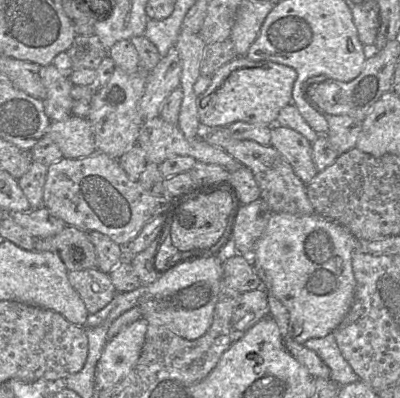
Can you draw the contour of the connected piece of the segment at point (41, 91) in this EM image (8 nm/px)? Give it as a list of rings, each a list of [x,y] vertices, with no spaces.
[[[37,65],[38,82],[26,83],[21,85],[22,91],[26,92],[32,97],[38,98],[43,101],[44,111],[51,121],[62,121],[72,115],[72,98],[70,95],[73,84],[69,79],[69,74],[61,73],[54,65]]]

